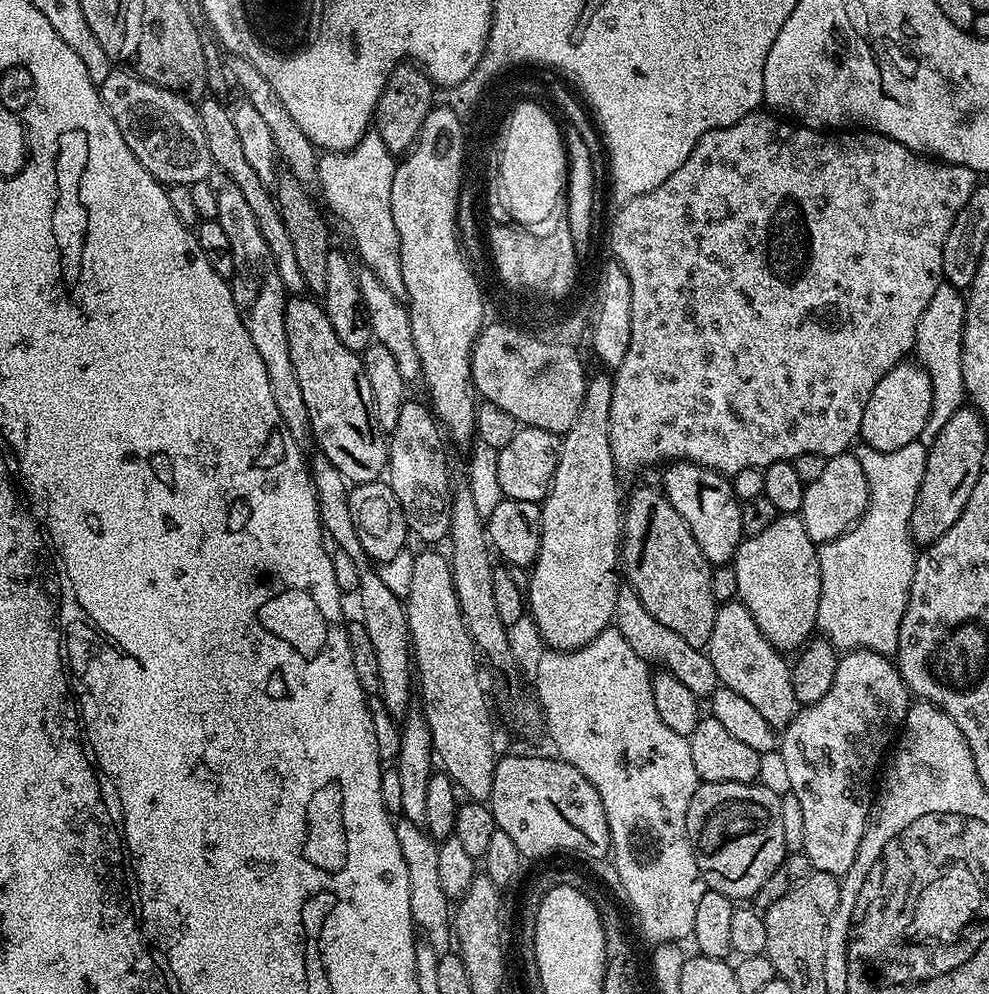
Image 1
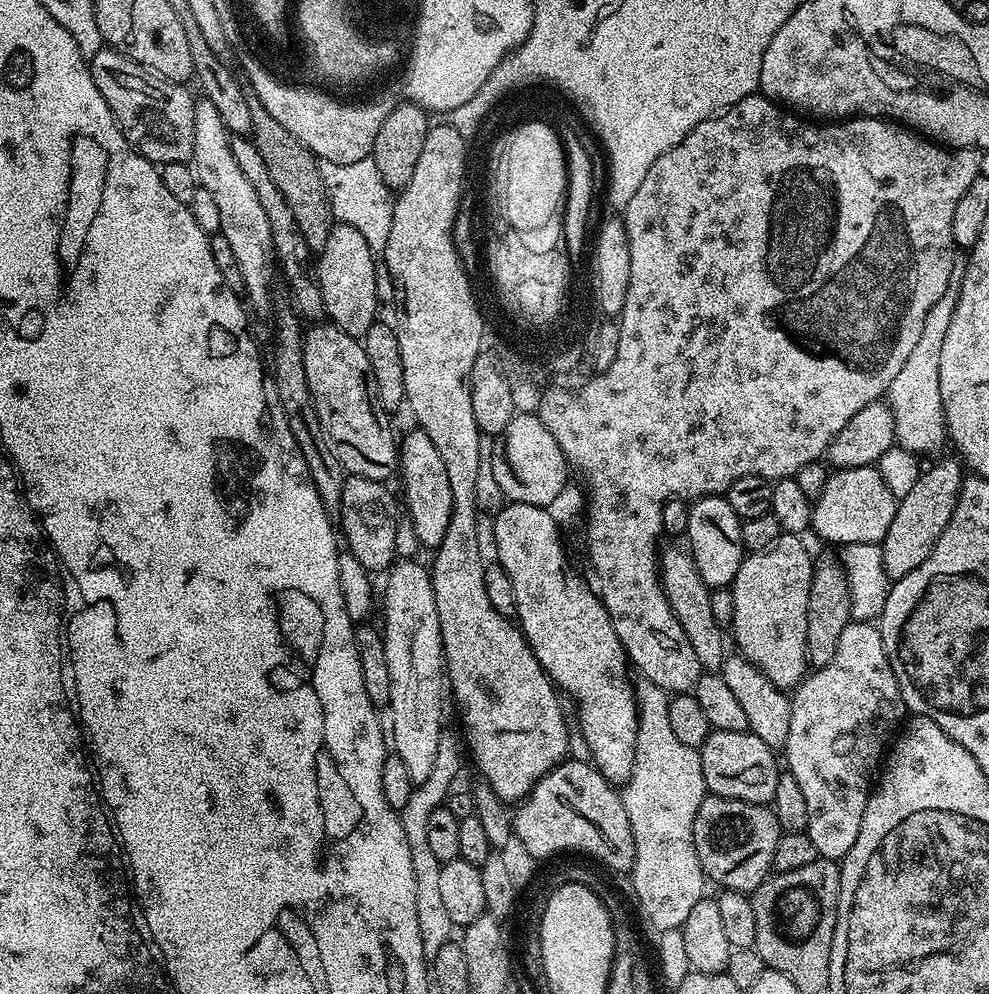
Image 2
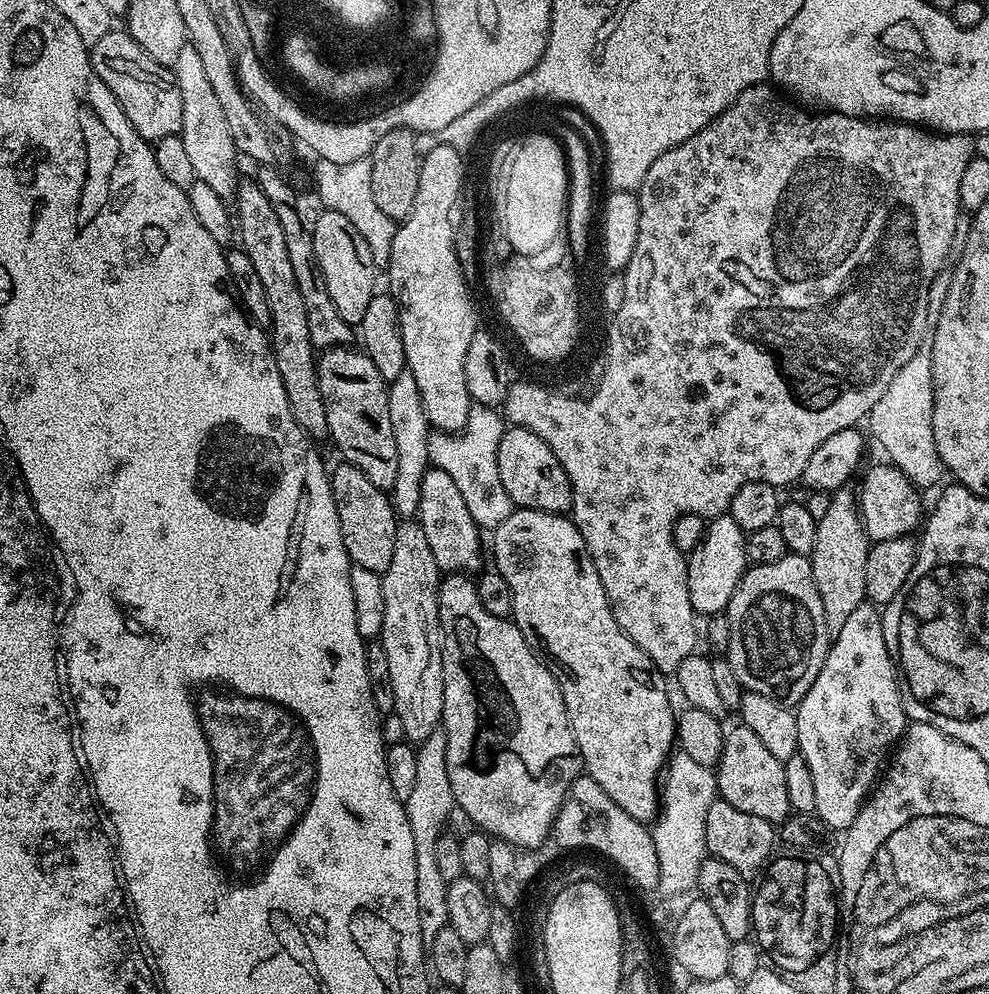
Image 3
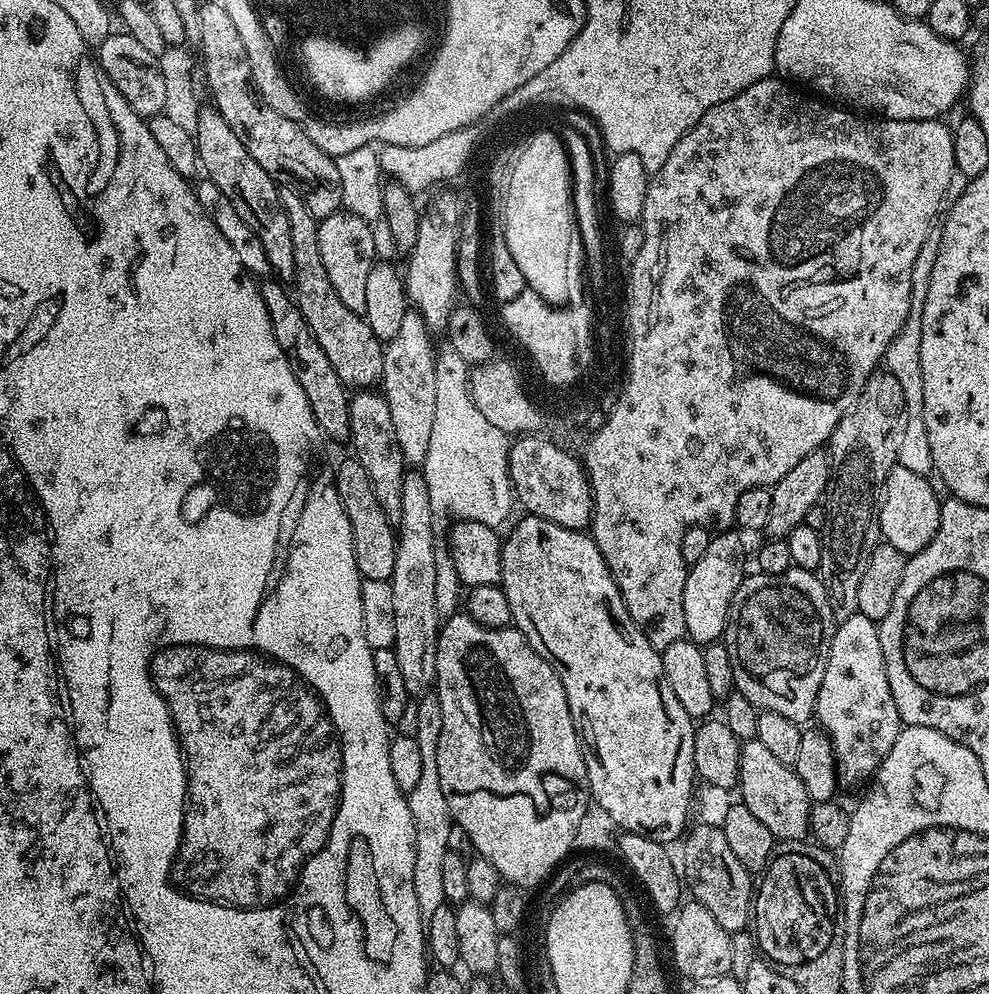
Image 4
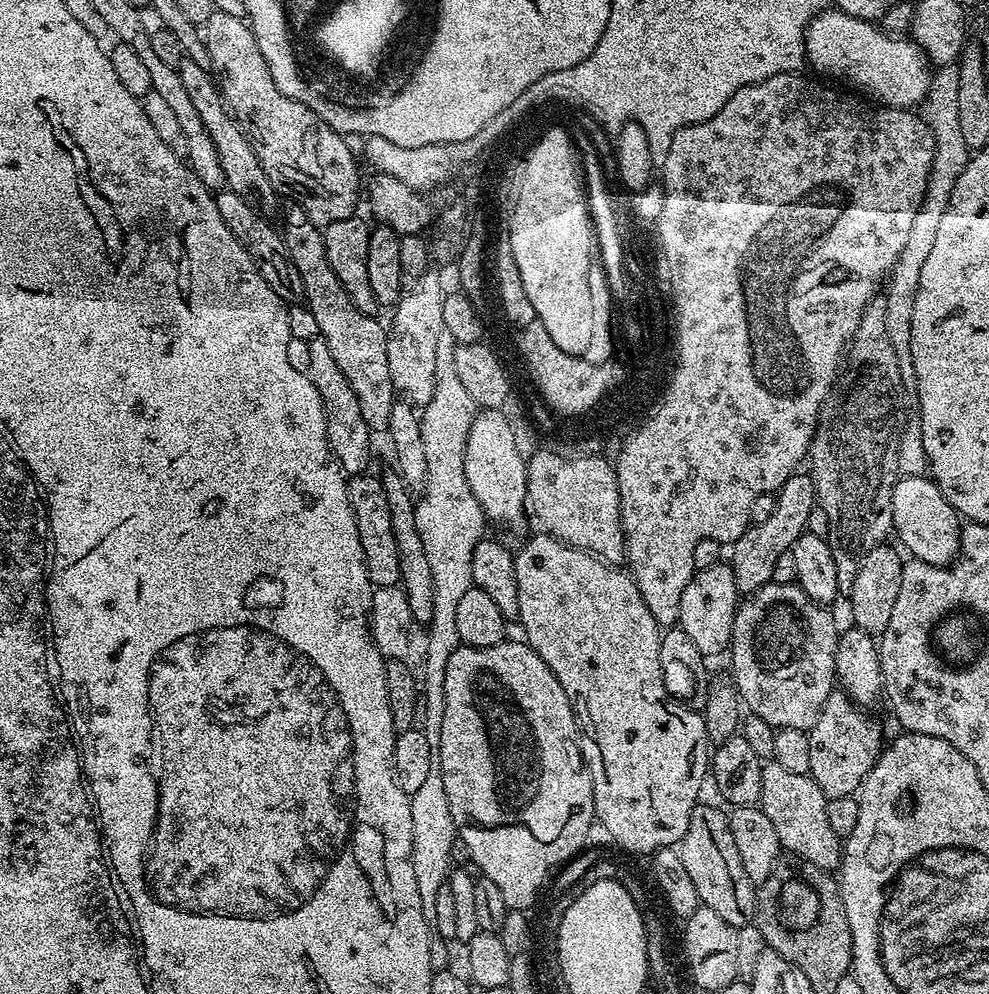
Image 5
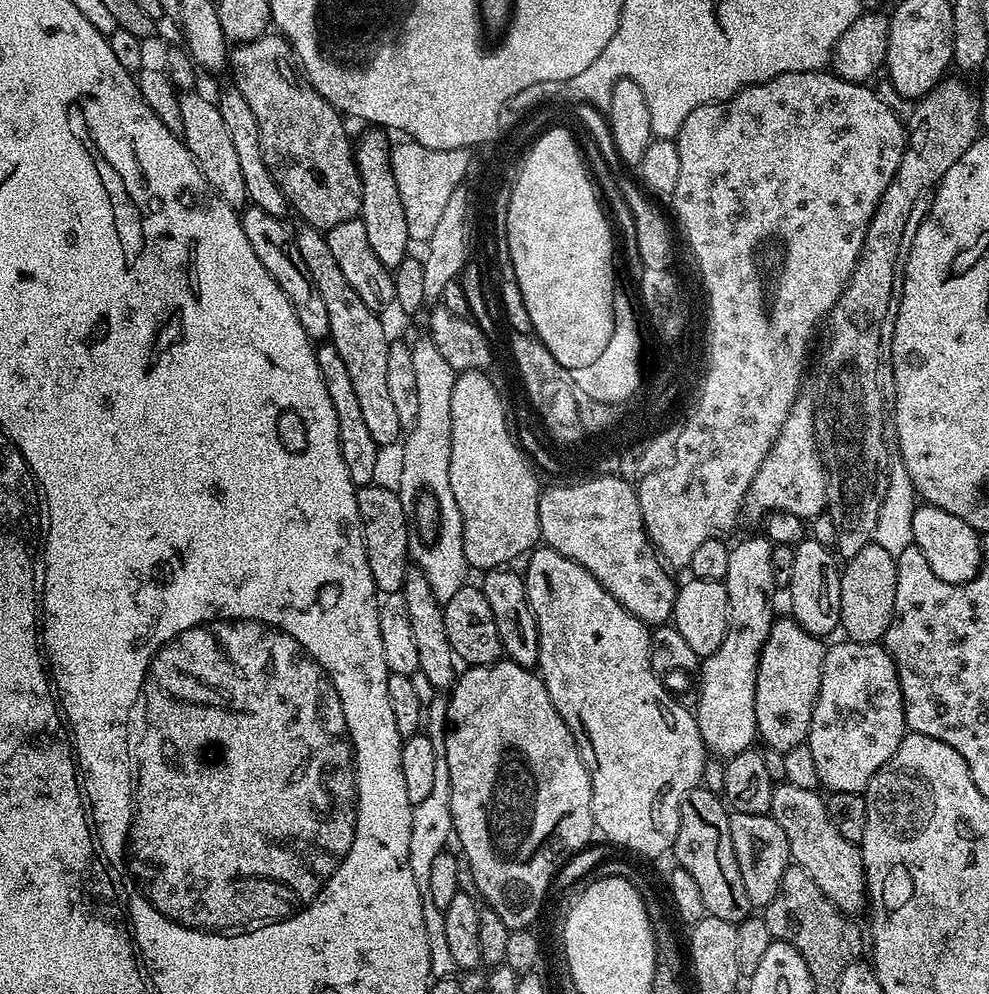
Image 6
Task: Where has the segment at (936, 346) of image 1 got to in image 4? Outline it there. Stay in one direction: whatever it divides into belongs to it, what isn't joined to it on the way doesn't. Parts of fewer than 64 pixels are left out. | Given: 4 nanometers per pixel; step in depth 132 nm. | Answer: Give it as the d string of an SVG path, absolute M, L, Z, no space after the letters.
M929 234L926 242L922 242L922 250L918 250L918 258L914 262L912 275L912 293L910 294L910 314L904 323L904 329L892 339L882 361L883 367L902 386L906 419L902 442L898 446L896 463L906 470L914 470L914 474L928 476L933 471L930 442L926 438L924 425L924 407L922 406L922 306L926 302L926 290L930 290L930 274L934 274L934 262L938 258L940 237Z

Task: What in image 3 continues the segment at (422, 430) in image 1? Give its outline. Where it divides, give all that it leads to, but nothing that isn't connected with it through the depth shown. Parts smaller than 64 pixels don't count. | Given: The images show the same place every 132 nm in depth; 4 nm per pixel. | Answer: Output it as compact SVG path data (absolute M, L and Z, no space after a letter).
M429 467L422 478L422 498L418 513L420 529L426 534L426 542L434 554L434 562L438 562L444 574L476 574L481 571L480 565L480 532L481 525L474 522L470 510L466 506L466 498L462 498L462 490L458 490L454 478L446 474L446 470Z

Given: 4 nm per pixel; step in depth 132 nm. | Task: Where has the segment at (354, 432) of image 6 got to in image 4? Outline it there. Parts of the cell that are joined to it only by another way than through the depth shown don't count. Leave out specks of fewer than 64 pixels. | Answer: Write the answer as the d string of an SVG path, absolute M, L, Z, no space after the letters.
M264 278L259 281L262 302L270 314L270 322L274 330L274 338L278 338L278 346L286 354L286 358L296 370L298 386L306 393L306 402L310 402L310 410L314 414L316 424L325 437L332 440L350 441L350 399L349 389L338 378L338 370L330 366L330 358L326 358L326 350L318 346L306 318L302 318L302 310L296 304L295 295L288 292L283 283L275 278Z

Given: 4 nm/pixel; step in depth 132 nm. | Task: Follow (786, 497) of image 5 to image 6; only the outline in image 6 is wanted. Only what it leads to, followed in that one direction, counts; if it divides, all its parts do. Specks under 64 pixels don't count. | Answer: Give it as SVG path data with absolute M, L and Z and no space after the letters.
M763 534L748 536L745 540L733 543L730 547L730 567L726 570L726 578L722 581L728 595L728 625L726 638L722 638L722 646L714 650L714 654L703 657L698 669L700 676L700 701L694 704L696 725L704 739L705 749L717 757L727 758L740 752L749 751L752 743L757 743L756 730L756 667L760 661L760 651L770 634L774 623L772 616L772 595L778 592L774 582L774 569L770 566L773 543Z

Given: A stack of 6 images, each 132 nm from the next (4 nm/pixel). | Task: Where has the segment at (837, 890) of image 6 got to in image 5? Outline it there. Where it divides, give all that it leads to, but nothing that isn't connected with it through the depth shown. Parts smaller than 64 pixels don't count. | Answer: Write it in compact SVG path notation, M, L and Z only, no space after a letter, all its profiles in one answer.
M774 762L764 764L762 794L758 806L774 825L781 849L819 868L836 870L842 859L842 840L834 834L834 830L830 830L830 822L826 819L828 802L828 797L820 789L818 782L812 780L811 775L794 774Z

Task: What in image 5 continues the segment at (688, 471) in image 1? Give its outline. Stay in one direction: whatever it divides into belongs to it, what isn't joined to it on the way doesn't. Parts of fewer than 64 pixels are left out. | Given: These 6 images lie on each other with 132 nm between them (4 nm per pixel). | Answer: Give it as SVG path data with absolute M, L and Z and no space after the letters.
M721 562L709 568L699 569L682 594L682 606L678 626L698 646L705 658L712 658L719 652L727 653L732 643L734 618L738 607L738 593L734 582L731 563Z

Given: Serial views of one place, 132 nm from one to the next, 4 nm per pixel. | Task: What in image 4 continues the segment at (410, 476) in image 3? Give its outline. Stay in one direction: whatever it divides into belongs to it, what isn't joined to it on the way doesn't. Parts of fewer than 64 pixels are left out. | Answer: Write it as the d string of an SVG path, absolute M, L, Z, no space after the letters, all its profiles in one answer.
M415 310L402 318L398 334L384 344L382 362L382 395L390 406L390 419L394 421L394 434L402 446L404 463L408 466L423 465L426 450L430 447L430 433L434 427L434 405L437 404L434 387L436 357L432 348L433 333Z

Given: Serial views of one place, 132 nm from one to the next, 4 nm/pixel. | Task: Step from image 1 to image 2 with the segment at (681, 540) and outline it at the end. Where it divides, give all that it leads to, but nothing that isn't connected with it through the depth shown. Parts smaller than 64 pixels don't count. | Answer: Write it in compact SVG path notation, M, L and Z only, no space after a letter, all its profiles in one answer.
M668 548L665 552L663 549L659 553L660 585L670 602L670 610L678 618L682 630L686 630L686 638L690 638L690 646L694 646L694 654L698 657L701 669L719 673L726 655L726 632L718 622L714 622L714 613L710 611L710 589L698 574L691 551L681 548Z

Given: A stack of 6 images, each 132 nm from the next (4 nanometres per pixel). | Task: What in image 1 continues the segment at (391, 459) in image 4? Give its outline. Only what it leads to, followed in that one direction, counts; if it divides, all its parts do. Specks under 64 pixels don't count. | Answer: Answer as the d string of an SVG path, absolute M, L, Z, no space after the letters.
M307 295L296 296L284 306L286 338L290 346L290 362L294 362L294 374L298 374L298 386L302 386L302 402L310 414L310 426L319 451L352 484L365 484L381 479L388 467L388 445L374 418L374 398L370 394L370 381L366 378L361 353L352 352L334 334L330 318L324 313L323 303Z

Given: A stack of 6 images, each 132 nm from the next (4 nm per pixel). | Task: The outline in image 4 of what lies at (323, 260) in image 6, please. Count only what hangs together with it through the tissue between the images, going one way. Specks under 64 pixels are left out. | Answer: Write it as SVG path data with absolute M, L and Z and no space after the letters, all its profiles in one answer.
M280 188L280 201L286 210L290 222L290 243L294 246L294 285L296 304L302 310L302 318L310 326L318 346L326 350L330 366L338 370L338 378L352 390L372 390L382 381L382 362L384 361L384 344L370 330L361 313L347 308L334 294L334 286L322 266L322 253L318 251L318 221L306 210L306 202L294 194L294 190Z

